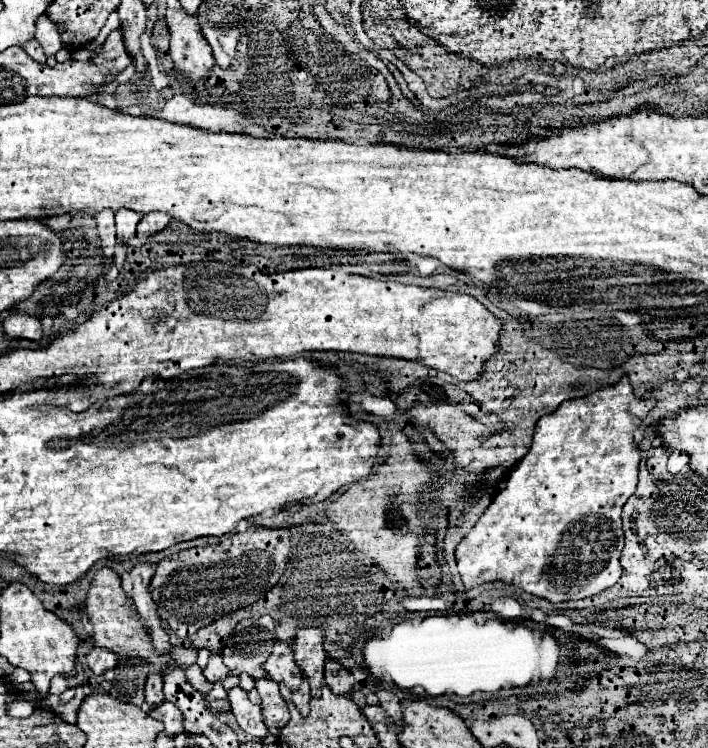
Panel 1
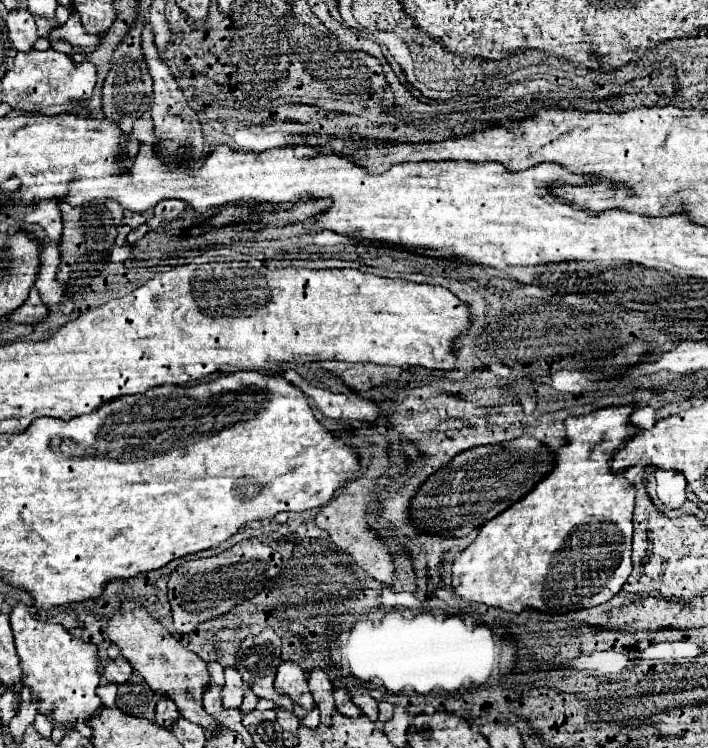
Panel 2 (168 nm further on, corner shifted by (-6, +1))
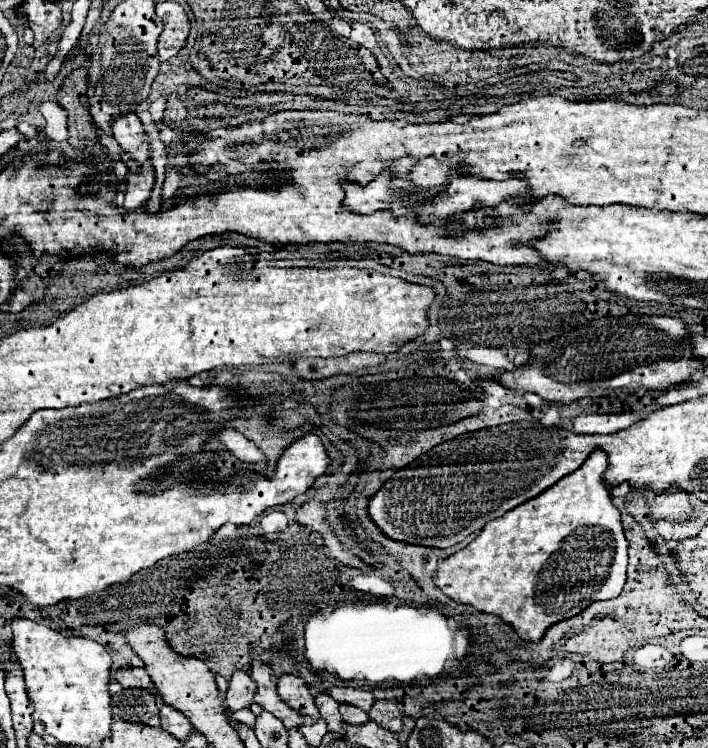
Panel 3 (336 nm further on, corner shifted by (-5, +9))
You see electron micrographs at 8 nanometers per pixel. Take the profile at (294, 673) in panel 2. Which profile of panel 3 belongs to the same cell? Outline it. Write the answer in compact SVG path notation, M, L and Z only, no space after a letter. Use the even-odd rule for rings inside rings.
M283 675L279 679L279 697L295 711L299 711L301 715L309 715L311 719L319 719L319 709L315 707L315 701L309 693L309 687L305 685L305 681L301 677L295 675Z

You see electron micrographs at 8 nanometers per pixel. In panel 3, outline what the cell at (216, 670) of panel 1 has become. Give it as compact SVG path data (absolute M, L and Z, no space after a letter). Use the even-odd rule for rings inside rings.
M235 671L233 677L229 679L229 691L225 697L229 711L233 713L243 707L251 707L255 691L257 691L255 681L245 671Z

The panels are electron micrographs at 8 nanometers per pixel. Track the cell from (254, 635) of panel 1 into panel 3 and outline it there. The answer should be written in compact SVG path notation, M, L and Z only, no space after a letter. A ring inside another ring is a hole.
M253 661L251 677L257 683L257 693L255 693L253 701L259 703L265 711L273 713L277 719L281 719L287 731L299 729L303 725L303 717L299 717L299 713L291 711L289 705L283 705L281 697L277 695L277 681L273 679L269 665L261 665L261 663Z

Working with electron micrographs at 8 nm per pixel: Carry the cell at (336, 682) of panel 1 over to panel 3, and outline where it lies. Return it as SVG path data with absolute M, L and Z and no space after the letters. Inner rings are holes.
M341 705L341 717L345 723L349 725L363 725L365 721L369 721L367 713L361 711L361 709L355 709L351 705Z

